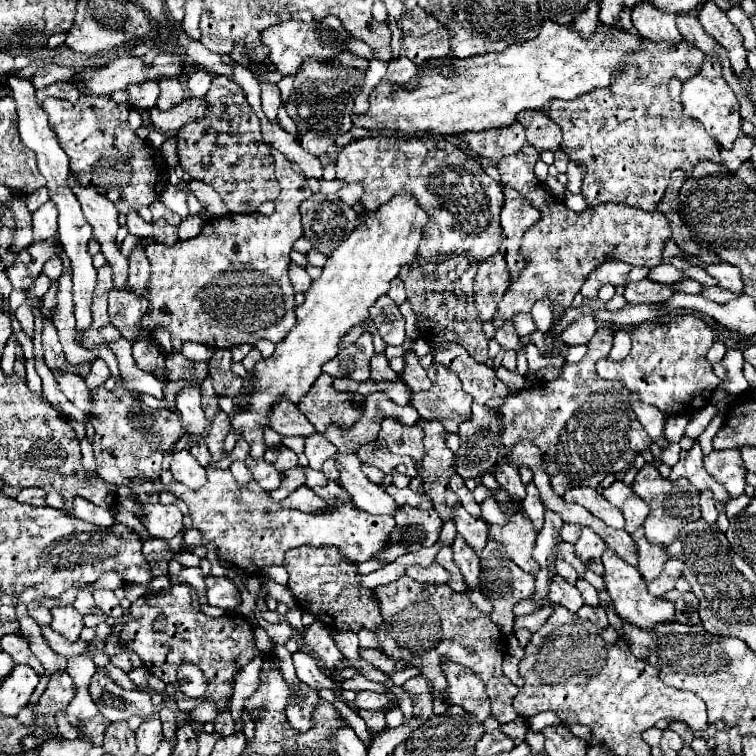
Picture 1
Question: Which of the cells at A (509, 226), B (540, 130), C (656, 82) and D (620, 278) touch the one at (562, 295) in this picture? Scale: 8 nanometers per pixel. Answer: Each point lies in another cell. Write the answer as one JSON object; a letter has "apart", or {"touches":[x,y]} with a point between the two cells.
{"A":{"touches":[527,231]},"B":{"touches":[533,147]},"C":{"touches":[624,205]},"D":{"touches":[603,263]}}

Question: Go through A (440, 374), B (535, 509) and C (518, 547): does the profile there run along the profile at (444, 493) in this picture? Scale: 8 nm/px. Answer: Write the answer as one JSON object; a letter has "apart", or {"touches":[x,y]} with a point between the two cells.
{"A":{"touches":[438,421]},"B":"apart","C":"apart"}

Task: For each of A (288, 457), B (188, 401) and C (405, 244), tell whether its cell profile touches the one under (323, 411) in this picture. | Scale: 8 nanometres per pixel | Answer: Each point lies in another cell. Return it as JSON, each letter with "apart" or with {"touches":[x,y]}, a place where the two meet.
{"A":"apart","B":"apart","C":{"touches":[309,389]}}

